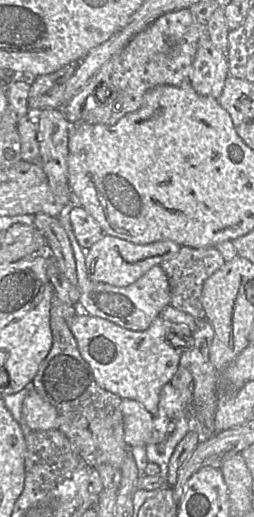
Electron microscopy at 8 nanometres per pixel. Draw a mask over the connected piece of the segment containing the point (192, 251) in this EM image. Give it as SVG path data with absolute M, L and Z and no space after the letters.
M216 246L207 248L181 247L178 254L160 264L168 277L170 286L170 305L197 319L205 320L205 311L201 296L205 281L212 276L225 263L225 260Z

